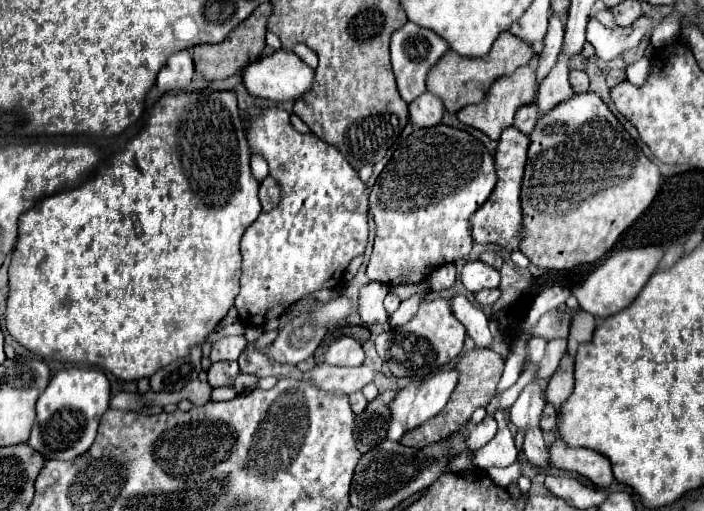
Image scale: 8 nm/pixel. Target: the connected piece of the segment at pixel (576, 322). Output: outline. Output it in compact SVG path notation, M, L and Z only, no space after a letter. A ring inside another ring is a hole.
M580 309L576 313L576 317L572 319L572 327L570 327L570 335L568 335L568 353L572 357L576 357L576 351L580 345L584 345L592 339L594 329L596 329L596 319Z

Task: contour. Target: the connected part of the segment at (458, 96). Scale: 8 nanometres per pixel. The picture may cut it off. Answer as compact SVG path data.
M504 31L498 35L498 39L494 41L490 53L486 57L478 57L478 59L472 59L472 57L460 57L458 53L454 51L448 51L448 55L444 55L428 73L428 79L426 79L426 85L428 85L428 91L432 91L434 95L438 95L442 101L444 101L444 107L446 111L450 113L456 113L460 111L462 107L466 105L472 105L472 103L480 103L488 89L494 85L494 81L502 75L510 75L514 73L518 67L522 65L528 65L530 59L534 57L534 49L530 43L524 43L522 39L516 39L516 35L510 35L510 31Z

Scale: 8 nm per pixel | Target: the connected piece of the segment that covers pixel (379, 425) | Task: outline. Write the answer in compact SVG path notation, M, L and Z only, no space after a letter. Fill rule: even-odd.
M384 391L374 401L368 403L364 413L356 417L356 443L362 453L368 453L374 449L374 445L380 445L386 439L386 431L392 421L390 403L396 397L396 391Z

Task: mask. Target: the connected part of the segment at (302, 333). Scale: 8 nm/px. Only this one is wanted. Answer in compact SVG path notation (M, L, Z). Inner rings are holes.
M340 295L336 299L330 299L326 303L322 303L316 311L312 313L302 313L302 315L296 315L276 337L276 341L272 343L272 347L268 349L268 357L276 363L290 363L290 365L298 365L302 361L306 361L308 357L314 355L314 351L318 349L320 341L324 339L326 335L326 325L328 323L334 323L334 321L340 321L340 319L346 319L354 309L354 303L346 297L346 295Z

